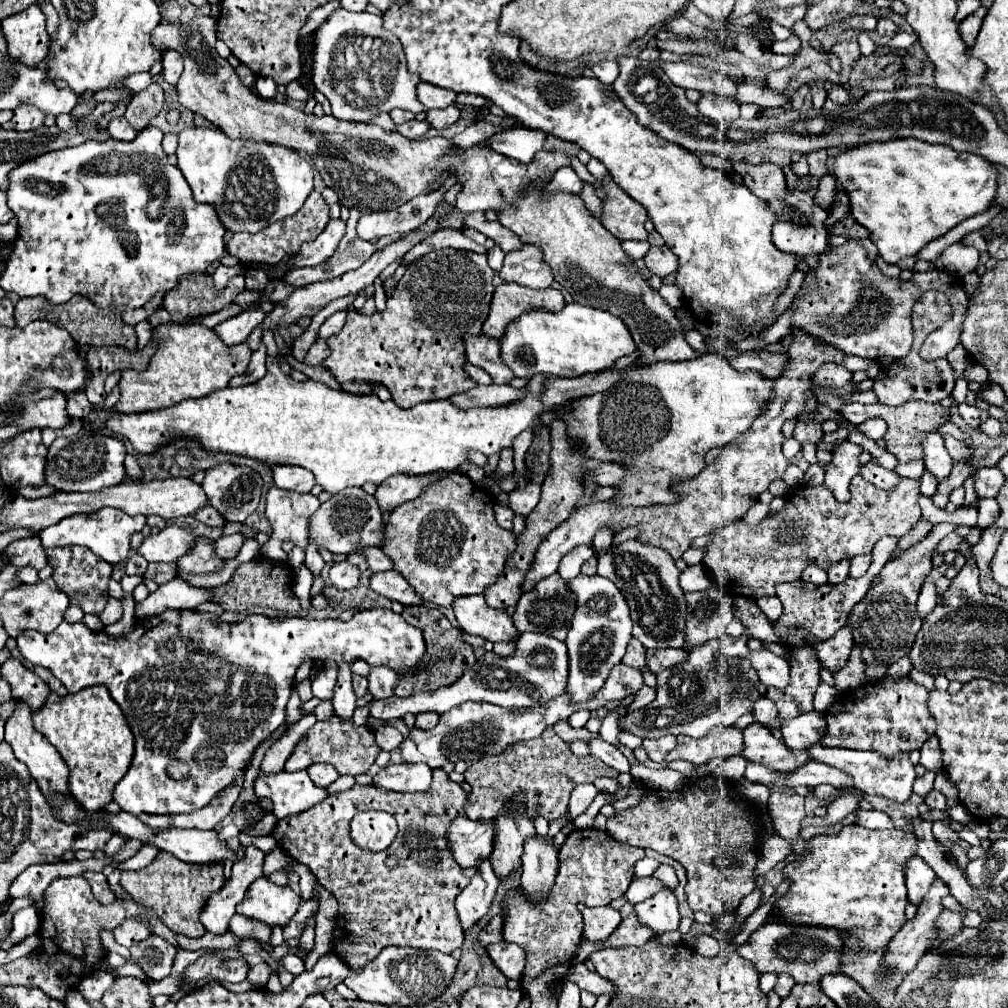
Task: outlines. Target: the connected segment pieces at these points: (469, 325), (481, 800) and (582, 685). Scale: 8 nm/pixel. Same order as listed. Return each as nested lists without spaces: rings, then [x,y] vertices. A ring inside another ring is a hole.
[[[440,249],[416,259],[398,281],[384,313],[358,315],[356,311],[348,311],[342,331],[328,339],[332,355],[324,361],[324,365],[334,373],[338,383],[366,381],[384,385],[392,393],[392,401],[402,405],[402,409],[410,409],[426,401],[448,399],[450,395],[474,389],[476,383],[464,371],[466,337],[474,337],[474,333],[482,331],[494,293],[492,279],[494,271],[490,269],[486,255],[472,251]]]
[[[546,727],[542,737],[536,737],[526,743],[516,743],[508,747],[498,757],[482,757],[474,765],[466,769],[466,783],[472,787],[468,803],[466,803],[466,815],[474,821],[486,821],[494,819],[504,813],[504,809],[510,813],[510,807],[518,795],[524,793],[524,813],[530,819],[544,817],[548,823],[554,819],[560,819],[566,815],[570,793],[580,783],[594,783],[599,777],[617,778],[619,773],[594,759],[588,757],[576,757],[568,743],[562,741],[552,727]]]
[[[578,575],[566,581],[576,595],[576,611],[566,637],[568,647],[568,693],[572,701],[588,701],[606,681],[610,669],[624,657],[626,645],[632,637],[632,621],[626,599],[618,587],[600,575]]]

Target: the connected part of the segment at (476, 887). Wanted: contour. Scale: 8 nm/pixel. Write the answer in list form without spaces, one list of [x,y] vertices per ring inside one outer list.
[[[480,861],[476,869],[478,873],[470,879],[470,885],[456,897],[458,921],[464,933],[468,933],[488,913],[500,885],[490,861]]]

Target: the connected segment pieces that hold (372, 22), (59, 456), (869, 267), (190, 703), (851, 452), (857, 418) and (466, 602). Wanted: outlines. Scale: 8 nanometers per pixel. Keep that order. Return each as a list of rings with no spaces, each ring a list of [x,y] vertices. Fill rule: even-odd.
[[[336,9],[314,31],[312,85],[330,101],[332,115],[344,121],[368,121],[380,111],[404,107],[414,113],[427,112],[416,99],[418,75],[406,71],[402,45],[394,33],[382,27],[382,17]]]
[[[82,431],[74,437],[60,437],[50,445],[46,455],[46,469],[44,469],[46,485],[56,487],[56,491],[98,491],[102,487],[118,485],[126,477],[124,457],[126,457],[124,443],[106,435],[88,437]],[[76,477],[78,477],[78,487],[76,487]]]
[[[848,241],[842,247],[832,249],[832,253],[822,253],[818,257],[818,267],[816,267],[816,281],[818,287],[812,289],[806,295],[796,295],[794,305],[796,309],[792,311],[792,325],[804,329],[806,333],[824,339],[826,343],[834,345],[836,349],[848,353],[848,355],[858,355],[858,357],[894,357],[894,359],[902,359],[910,353],[912,347],[912,305],[918,301],[918,297],[930,289],[936,291],[944,291],[952,303],[954,309],[954,319],[956,323],[962,323],[962,317],[966,317],[966,309],[968,309],[968,295],[958,289],[960,281],[958,277],[954,277],[948,271],[940,271],[940,269],[930,269],[926,273],[916,273],[912,275],[910,281],[900,281],[900,279],[892,279],[880,273],[880,269],[876,267],[876,263],[868,257],[866,249],[858,243],[858,241]]]
[[[380,607],[358,611],[348,621],[316,621],[302,617],[270,619],[264,615],[250,615],[238,625],[216,623],[214,615],[202,615],[192,609],[166,609],[162,615],[140,619],[134,631],[124,639],[112,639],[104,631],[90,631],[82,623],[68,621],[62,621],[50,635],[38,631],[22,631],[18,635],[18,651],[30,665],[46,667],[70,693],[78,693],[96,683],[106,685],[112,699],[124,711],[136,737],[136,753],[128,773],[114,789],[114,801],[130,815],[190,813],[206,807],[216,793],[234,781],[252,751],[282,725],[284,707],[292,695],[294,675],[300,663],[312,661],[322,667],[328,661],[340,665],[364,659],[370,667],[384,665],[396,673],[418,673],[426,649],[424,645],[426,641],[420,629],[406,623],[392,609]],[[172,757],[190,767],[188,779],[174,781],[166,775],[166,765]]]
[[[838,441],[834,447],[834,457],[830,461],[830,465],[826,467],[826,477],[824,477],[824,485],[834,493],[834,497],[838,501],[848,501],[850,499],[850,479],[854,475],[858,475],[860,471],[860,447],[852,445],[848,441]]]
[[[908,401],[904,405],[898,407],[890,407],[890,405],[882,405],[882,403],[874,403],[874,405],[862,405],[862,403],[846,403],[840,407],[840,413],[852,423],[852,425],[860,425],[862,421],[866,421],[868,417],[880,417],[886,421],[888,431],[884,436],[886,441],[886,450],[892,455],[898,457],[898,461],[906,463],[910,459],[922,459],[922,439],[928,433],[938,433],[938,429],[950,421],[950,409],[944,409],[940,403],[922,403],[922,401]]]
[[[468,595],[454,601],[454,615],[460,627],[470,635],[480,635],[486,641],[516,643],[520,633],[506,611],[494,611],[486,605],[484,595]]]

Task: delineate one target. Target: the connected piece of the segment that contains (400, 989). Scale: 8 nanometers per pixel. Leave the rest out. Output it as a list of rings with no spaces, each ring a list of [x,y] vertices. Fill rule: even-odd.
[[[386,947],[380,955],[364,967],[362,973],[354,973],[350,969],[346,977],[346,985],[362,999],[380,1005],[424,1005],[432,999],[440,997],[440,993],[450,985],[458,961],[452,955],[444,955],[440,951],[426,951],[426,949],[412,949],[412,947]],[[408,963],[408,965],[404,965]],[[428,985],[428,987],[424,987]]]

